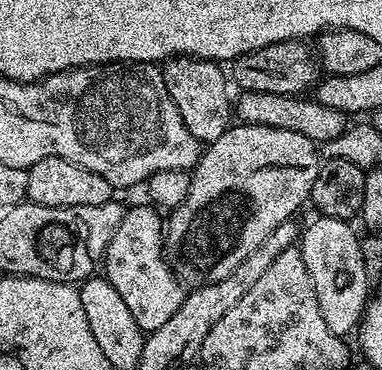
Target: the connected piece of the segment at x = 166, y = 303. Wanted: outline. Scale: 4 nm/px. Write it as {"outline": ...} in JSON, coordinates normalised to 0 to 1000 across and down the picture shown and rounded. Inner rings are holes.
{"outline":[[[390,554],[382,557],[361,557],[353,568],[332,565],[322,576],[314,616],[304,616],[272,700],[272,722],[277,719],[272,749],[293,768],[293,778],[304,778],[304,789],[314,789],[325,822],[335,822],[346,854],[356,854],[356,876],[366,876],[374,897],[406,892],[419,886],[419,876],[432,876],[466,841],[471,822],[490,800],[479,765],[455,738],[448,711],[429,695],[427,581],[411,565],[395,562]]]}

